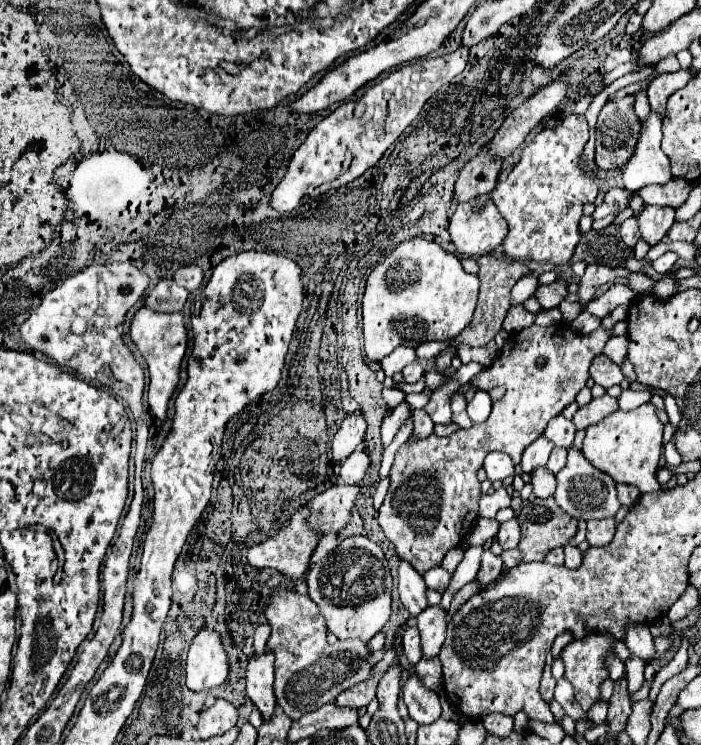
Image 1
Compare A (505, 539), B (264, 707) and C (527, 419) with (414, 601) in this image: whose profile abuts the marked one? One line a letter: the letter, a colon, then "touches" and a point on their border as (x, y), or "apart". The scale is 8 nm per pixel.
A: apart
B: apart
C: touches (412, 566)

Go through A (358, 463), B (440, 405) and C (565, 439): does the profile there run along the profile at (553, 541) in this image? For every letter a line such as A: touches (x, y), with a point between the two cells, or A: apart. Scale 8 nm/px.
A: apart
B: apart
C: apart

